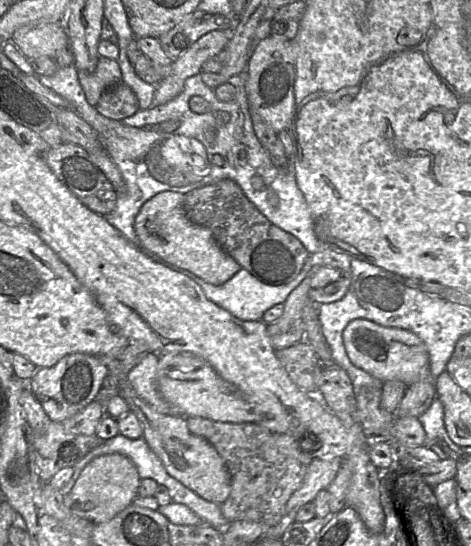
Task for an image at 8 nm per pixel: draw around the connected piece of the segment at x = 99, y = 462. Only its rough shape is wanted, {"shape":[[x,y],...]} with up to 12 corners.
{"shape":[[118,453],[82,470],[67,511],[107,522],[138,496],[134,463]]}

